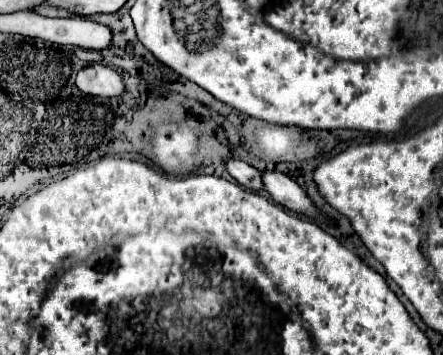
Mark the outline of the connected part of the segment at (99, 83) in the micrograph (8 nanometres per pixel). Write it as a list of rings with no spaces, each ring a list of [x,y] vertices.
[[[89,65],[77,73],[75,85],[85,95],[95,97],[115,97],[123,93],[123,81],[117,71],[105,65]]]

